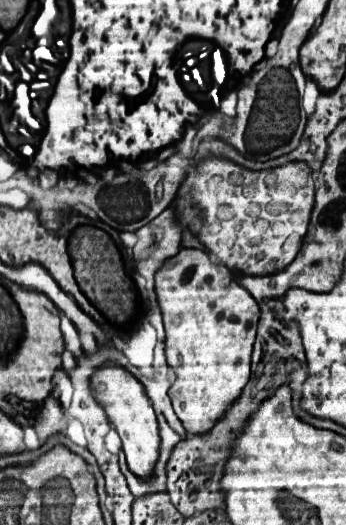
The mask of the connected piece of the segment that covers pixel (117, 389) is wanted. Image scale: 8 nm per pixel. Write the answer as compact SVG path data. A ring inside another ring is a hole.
M102 367L96 371L92 377L92 389L100 405L106 409L108 419L112 427L118 431L122 439L122 449L126 455L128 469L138 477L138 479L148 479L154 473L154 465L158 461L158 447L160 447L160 437L158 437L158 423L154 409L144 393L144 387L122 367Z

